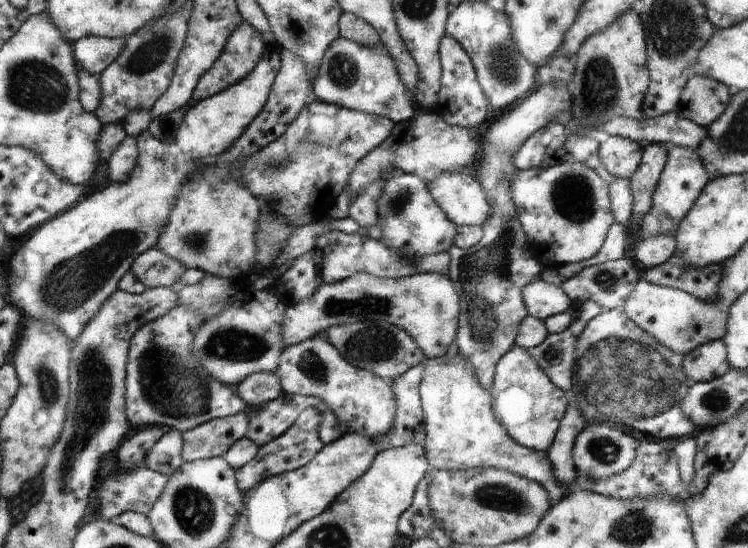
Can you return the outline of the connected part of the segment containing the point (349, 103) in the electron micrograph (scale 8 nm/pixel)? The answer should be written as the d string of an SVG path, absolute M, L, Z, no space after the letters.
M340 36L328 47L314 78L315 96L353 111L388 117L395 124L410 121L419 114L412 92L399 76L395 60L382 40L375 47L365 47Z

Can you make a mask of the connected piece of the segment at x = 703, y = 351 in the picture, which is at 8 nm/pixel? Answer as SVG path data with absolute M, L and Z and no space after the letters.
M723 340L696 347L683 358L685 377L693 383L711 381L730 369L727 348Z

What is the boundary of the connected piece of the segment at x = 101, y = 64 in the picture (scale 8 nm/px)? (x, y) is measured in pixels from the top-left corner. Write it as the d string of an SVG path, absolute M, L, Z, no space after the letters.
M87 36L75 43L76 60L92 74L101 74L119 58L126 46L125 37L111 39L101 36Z

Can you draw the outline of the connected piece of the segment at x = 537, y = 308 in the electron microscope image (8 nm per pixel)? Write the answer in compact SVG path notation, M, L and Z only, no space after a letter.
M543 279L528 283L523 291L527 314L546 322L548 318L569 310L570 298L561 286L553 285Z

